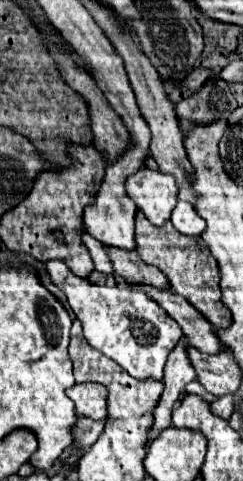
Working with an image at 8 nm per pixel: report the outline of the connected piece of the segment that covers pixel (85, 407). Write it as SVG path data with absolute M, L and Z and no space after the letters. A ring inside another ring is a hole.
M80 382L68 388L68 398L74 402L80 416L92 420L106 418L106 388L98 382Z

